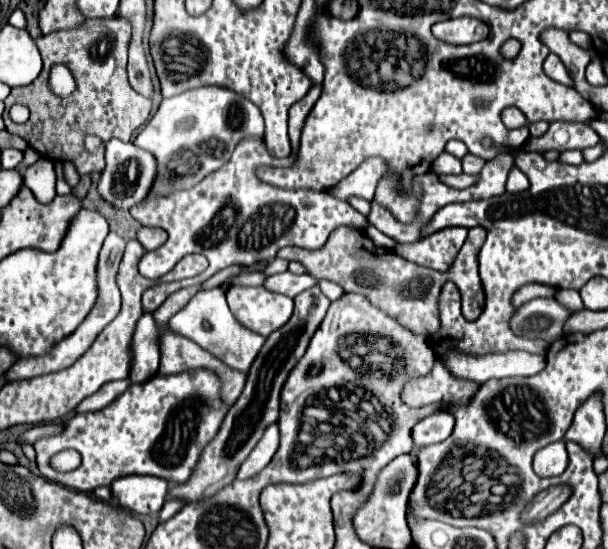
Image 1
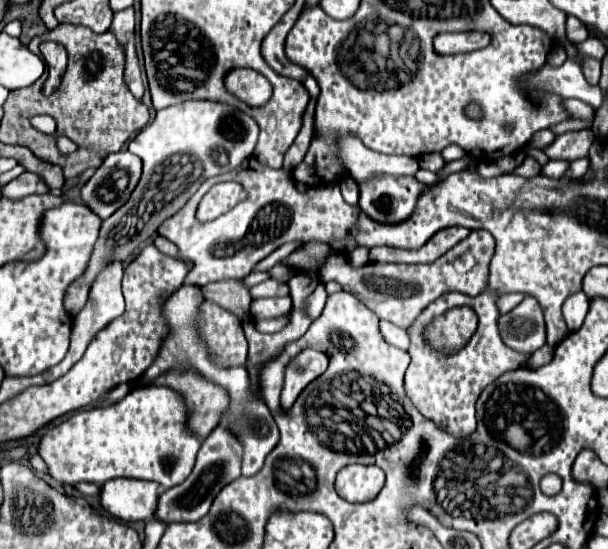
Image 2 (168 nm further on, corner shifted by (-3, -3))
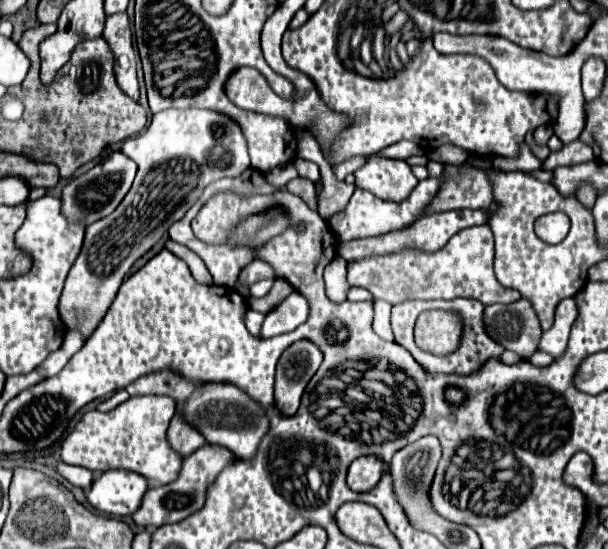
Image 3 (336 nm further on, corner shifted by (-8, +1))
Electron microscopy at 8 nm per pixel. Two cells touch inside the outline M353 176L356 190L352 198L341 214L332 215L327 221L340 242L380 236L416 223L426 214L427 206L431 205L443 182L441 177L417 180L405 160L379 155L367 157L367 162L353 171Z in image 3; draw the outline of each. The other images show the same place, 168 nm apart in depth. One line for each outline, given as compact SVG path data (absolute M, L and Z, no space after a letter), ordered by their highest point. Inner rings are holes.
M379 155L367 157L367 162L353 171L355 186L367 190L384 201L400 202L415 189L419 180L405 160Z
M427 177L425 180L419 180L408 198L404 198L404 201L400 202L381 200L367 190L356 187L344 211L341 211L341 214L332 215L327 222L340 242L375 237L402 230L416 223L419 217L426 214L427 206L431 205L436 193L439 193L442 182L441 177Z

